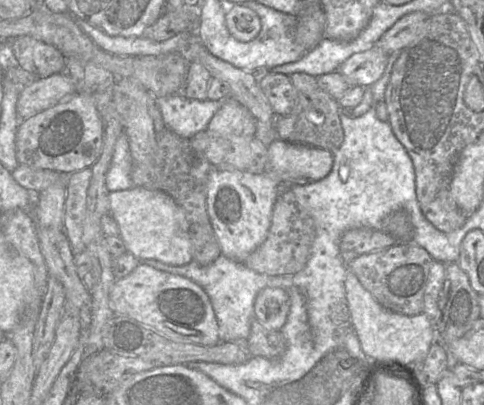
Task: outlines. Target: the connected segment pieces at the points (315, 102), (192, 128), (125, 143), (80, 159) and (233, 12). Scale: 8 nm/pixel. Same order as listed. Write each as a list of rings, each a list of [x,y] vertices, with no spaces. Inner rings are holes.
[[[293,73],[289,77],[295,89],[294,106],[291,113],[278,117],[275,121],[278,139],[291,144],[336,151],[344,140],[344,131],[340,120],[341,107],[338,101],[320,88],[317,78],[314,76],[306,73]]]
[[[182,94],[156,98],[165,127],[188,139],[207,130],[209,122],[224,101],[201,101]]]
[[[122,132],[114,145],[113,154],[106,173],[106,188],[109,192],[128,190],[133,187],[131,179],[132,158],[129,150],[129,140]]]
[[[75,93],[55,106],[20,121],[16,132],[17,161],[32,168],[61,174],[90,168],[100,156],[103,129],[103,120],[93,101]]]
[[[239,4],[228,6],[225,12],[225,23],[229,33],[241,42],[253,40],[261,30],[258,14]]]

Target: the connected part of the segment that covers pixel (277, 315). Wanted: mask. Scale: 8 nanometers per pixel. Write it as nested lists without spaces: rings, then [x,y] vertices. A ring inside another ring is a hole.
[[[264,288],[257,294],[254,301],[255,319],[270,330],[281,331],[289,310],[289,295],[281,288]]]

